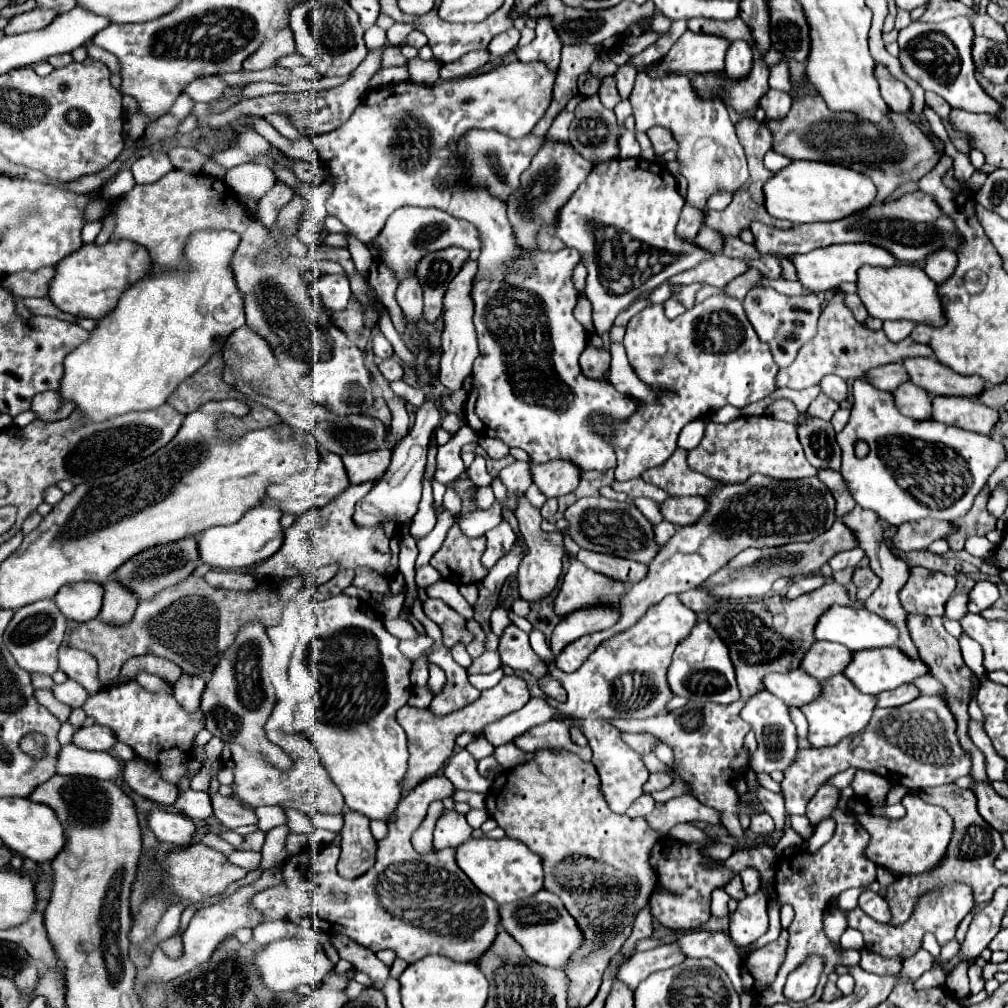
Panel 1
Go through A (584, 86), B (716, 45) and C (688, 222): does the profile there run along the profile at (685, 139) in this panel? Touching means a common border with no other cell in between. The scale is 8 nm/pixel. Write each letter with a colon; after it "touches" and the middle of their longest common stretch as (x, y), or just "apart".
A: apart
B: touches (665, 75)
C: touches (694, 207)

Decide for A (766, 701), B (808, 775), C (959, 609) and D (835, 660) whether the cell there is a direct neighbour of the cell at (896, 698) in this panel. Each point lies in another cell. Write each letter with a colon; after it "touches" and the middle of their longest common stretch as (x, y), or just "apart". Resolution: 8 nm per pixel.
A: apart
B: touches (899, 705)
C: apart
D: apart

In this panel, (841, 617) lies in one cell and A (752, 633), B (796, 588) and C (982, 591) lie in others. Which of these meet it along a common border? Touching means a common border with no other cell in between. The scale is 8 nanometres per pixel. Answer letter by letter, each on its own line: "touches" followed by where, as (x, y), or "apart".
A: touches (825, 610)
B: apart
C: apart

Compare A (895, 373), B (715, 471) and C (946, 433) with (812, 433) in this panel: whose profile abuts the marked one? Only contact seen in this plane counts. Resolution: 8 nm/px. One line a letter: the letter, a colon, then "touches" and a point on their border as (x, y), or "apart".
A: apart
B: touches (803, 450)
C: touches (840, 450)

